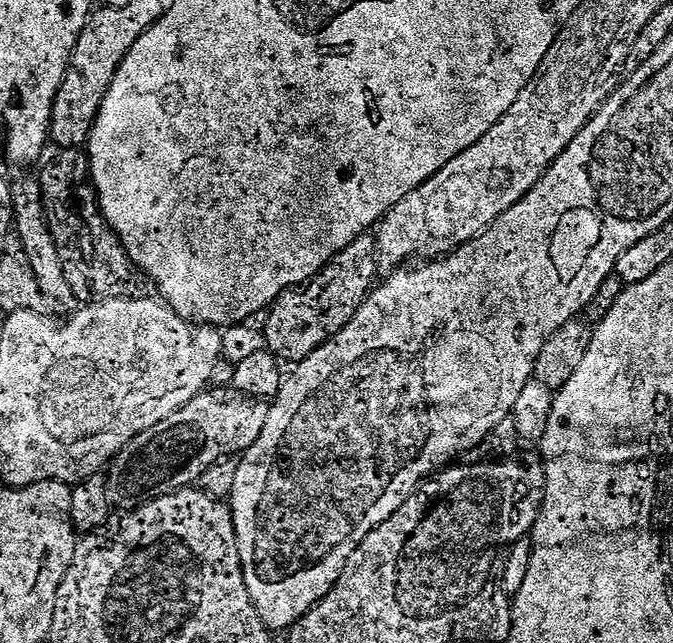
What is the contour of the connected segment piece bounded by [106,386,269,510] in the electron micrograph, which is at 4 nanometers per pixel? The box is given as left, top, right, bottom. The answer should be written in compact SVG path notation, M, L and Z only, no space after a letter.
M216 387L205 388L190 402L186 402L186 406L170 414L170 418L162 418L158 426L150 426L150 430L135 436L112 459L106 469L106 475L108 475L106 492L111 503L117 504L117 509L139 508L141 504L157 500L160 496L168 496L171 492L178 492L181 488L195 485L201 474L210 466L214 466L218 461L231 457L233 454L243 454L250 446L254 446L254 442L258 442L258 434L262 434L262 426L266 426L269 405L261 397L242 394L234 387Z

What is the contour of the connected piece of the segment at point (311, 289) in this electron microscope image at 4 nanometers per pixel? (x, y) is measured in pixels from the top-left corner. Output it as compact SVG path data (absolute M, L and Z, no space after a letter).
M365 234L346 250L342 250L322 269L311 282L283 292L267 309L268 321L262 324L267 342L267 351L273 352L281 362L305 360L314 350L318 350L331 337L337 336L354 318L377 283L378 261L376 259L375 235Z

